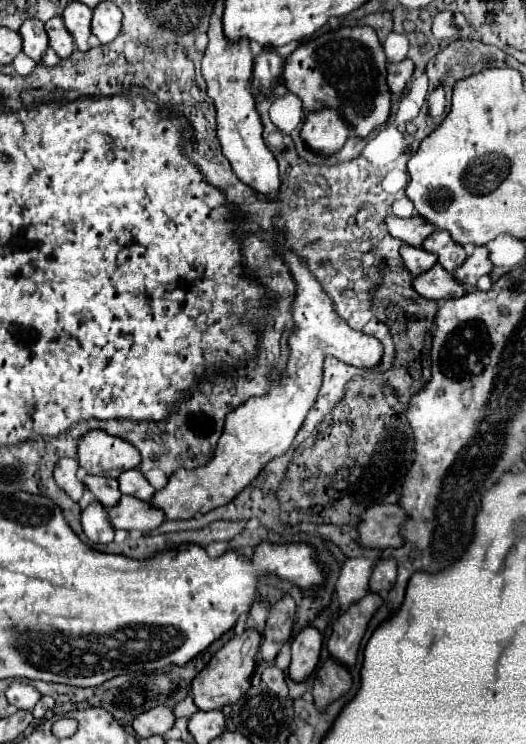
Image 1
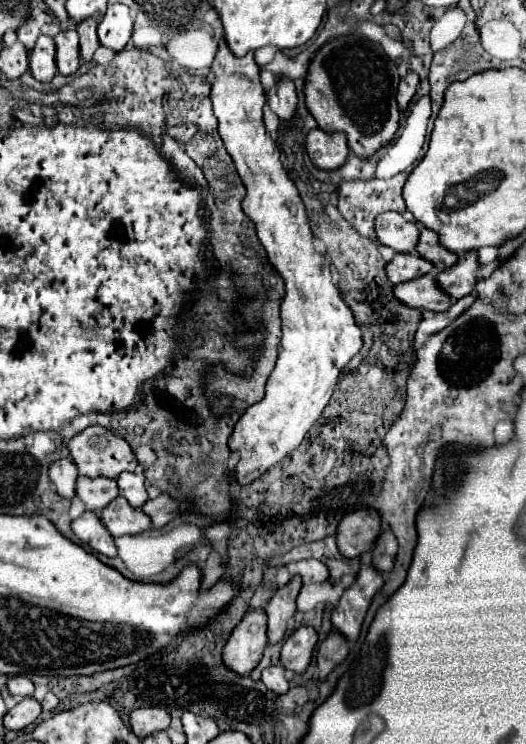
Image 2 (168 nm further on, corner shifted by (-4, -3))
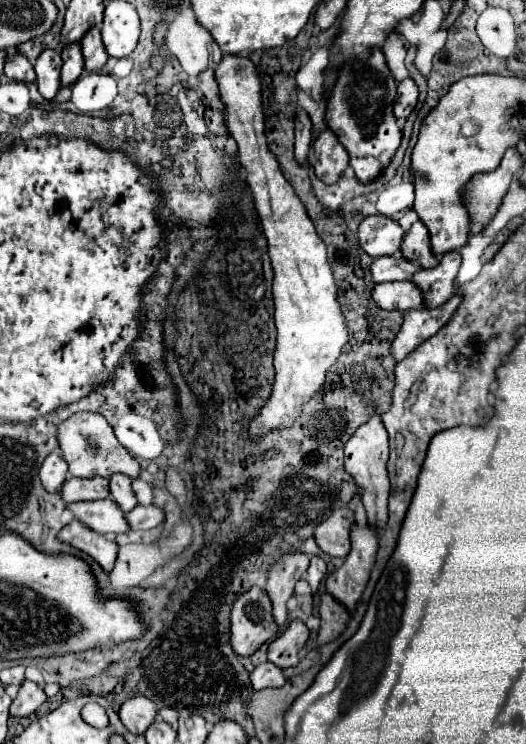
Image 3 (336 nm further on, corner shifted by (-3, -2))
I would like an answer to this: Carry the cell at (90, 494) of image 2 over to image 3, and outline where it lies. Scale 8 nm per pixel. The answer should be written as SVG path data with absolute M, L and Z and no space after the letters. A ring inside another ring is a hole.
M95 476L95 478L67 478L61 486L61 498L71 502L81 500L101 500L109 498L109 480Z

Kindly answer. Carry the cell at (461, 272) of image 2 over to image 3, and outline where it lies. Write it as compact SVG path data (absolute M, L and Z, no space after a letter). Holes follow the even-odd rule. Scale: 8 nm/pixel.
M449 252L439 260L435 268L419 270L411 278L411 282L421 290L425 308L437 308L455 294L453 282L459 272L459 266L461 266L461 254Z

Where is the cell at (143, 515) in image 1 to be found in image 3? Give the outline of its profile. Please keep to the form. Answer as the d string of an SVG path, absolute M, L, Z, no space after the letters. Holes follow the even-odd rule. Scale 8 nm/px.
M91 500L91 502L73 502L67 508L81 520L87 528L99 534L119 534L127 532L129 526L123 520L121 508L113 500Z

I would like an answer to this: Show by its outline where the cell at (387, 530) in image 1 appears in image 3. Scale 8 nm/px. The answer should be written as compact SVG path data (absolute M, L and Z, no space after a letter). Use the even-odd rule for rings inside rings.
M337 508L331 512L327 520L315 526L315 542L327 556L339 556L345 558L345 552L349 552L349 528L353 524L355 516L349 508Z

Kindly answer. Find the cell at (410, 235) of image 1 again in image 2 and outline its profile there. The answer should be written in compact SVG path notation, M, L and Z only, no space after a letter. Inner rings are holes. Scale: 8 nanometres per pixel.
M388 211L376 217L376 233L378 243L402 253L414 253L420 239L420 229L416 227L416 223L406 221L396 211Z

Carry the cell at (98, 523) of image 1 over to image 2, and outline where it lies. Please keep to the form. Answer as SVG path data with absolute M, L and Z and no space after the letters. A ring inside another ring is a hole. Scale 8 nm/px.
M84 511L78 519L72 521L72 531L76 533L78 539L86 541L98 553L102 553L106 557L116 557L114 537L108 533L108 529L104 527L98 513Z

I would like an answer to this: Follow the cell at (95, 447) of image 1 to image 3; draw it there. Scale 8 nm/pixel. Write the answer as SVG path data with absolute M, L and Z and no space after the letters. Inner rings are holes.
M77 412L63 424L59 424L57 432L61 456L69 466L69 472L79 478L101 476L109 478L113 474L125 474L129 478L139 476L139 462L119 444L113 434L111 424L99 412Z

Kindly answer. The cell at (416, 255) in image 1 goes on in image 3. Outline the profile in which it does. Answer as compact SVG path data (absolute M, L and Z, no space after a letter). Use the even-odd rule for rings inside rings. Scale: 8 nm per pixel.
M401 256L375 258L371 264L371 276L375 284L393 280L411 280L415 272L419 272L417 264L409 264L409 260L403 260Z

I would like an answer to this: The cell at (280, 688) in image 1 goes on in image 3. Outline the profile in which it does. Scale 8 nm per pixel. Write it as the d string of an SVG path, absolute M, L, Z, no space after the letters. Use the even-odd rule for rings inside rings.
M265 662L265 664L259 664L251 674L251 684L253 684L253 690L263 690L263 688L279 688L281 684L285 684L285 674L283 670L279 670L275 664L271 662Z

